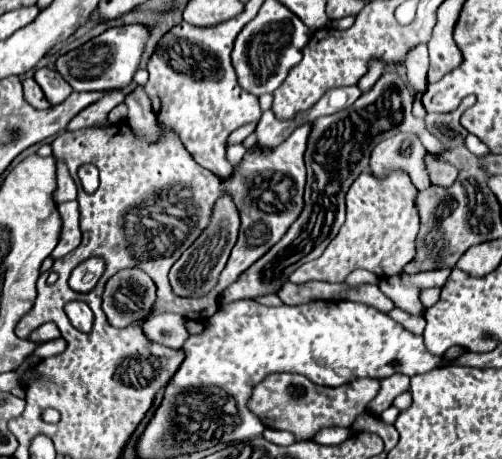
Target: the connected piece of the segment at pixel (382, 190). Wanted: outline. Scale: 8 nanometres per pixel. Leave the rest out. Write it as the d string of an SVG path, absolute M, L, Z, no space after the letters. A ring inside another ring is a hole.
M393 170L385 178L363 172L346 194L346 220L341 232L317 260L303 264L289 280L296 284L307 280L343 282L351 270L365 268L377 276L393 276L415 256L415 236L419 232L417 194L405 170Z

